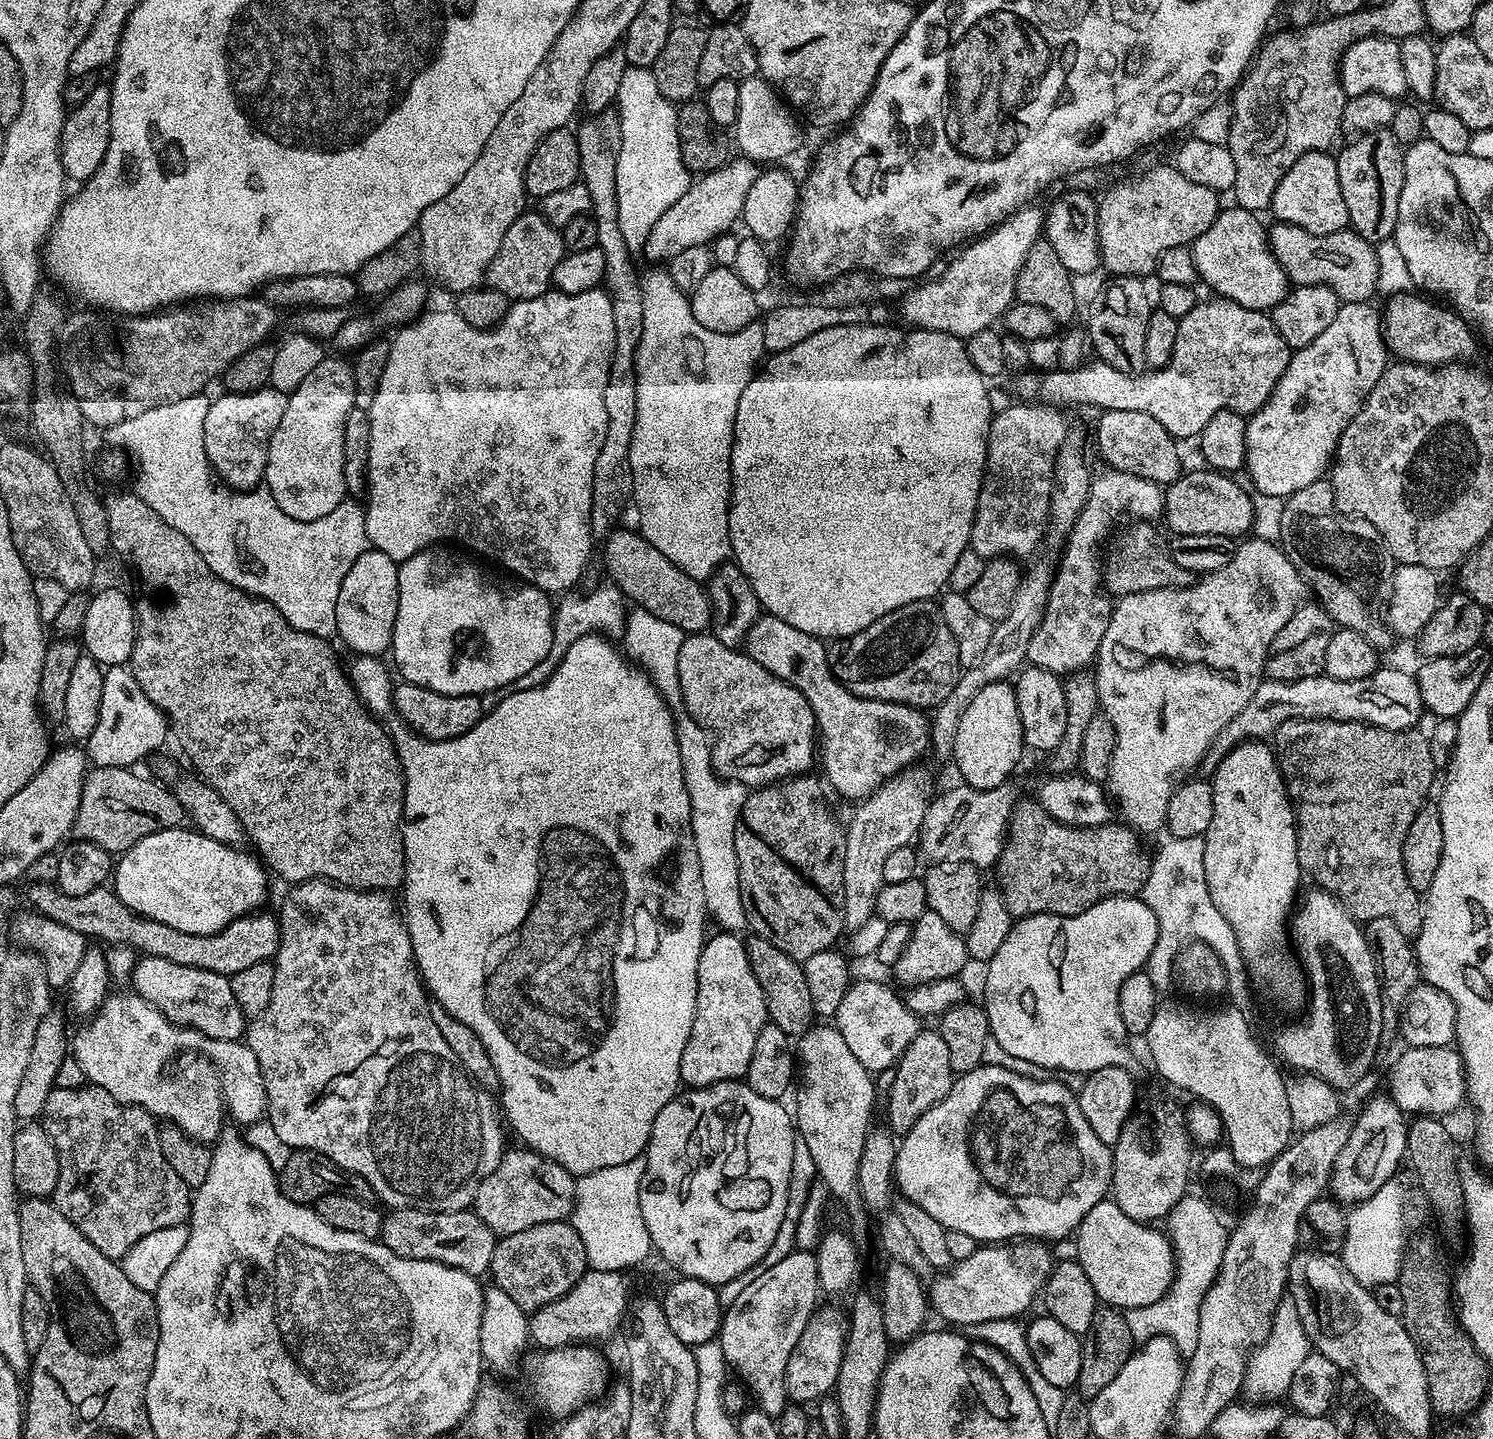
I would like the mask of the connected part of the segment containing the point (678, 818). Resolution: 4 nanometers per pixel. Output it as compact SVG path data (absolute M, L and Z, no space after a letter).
M597 634L578 638L570 646L565 656L561 658L560 664L553 670L548 680L542 682L541 685L534 686L533 689L510 694L508 698L503 699L498 706L495 706L492 712L485 712L469 732L458 738L427 740L424 736L419 736L413 728L409 728L399 718L392 718L392 721L387 721L386 724L388 734L392 737L392 745L396 747L396 753L404 771L404 819L402 821L404 904L402 900L402 919L405 926L408 927L412 943L412 956L420 970L420 979L423 980L431 999L442 1005L454 1018L458 1018L458 1022L466 1022L466 1026L470 1026L470 1030L474 1030L474 1034L478 1034L478 1038L482 1040L482 1046L486 1046L486 1054L490 1054L490 1062L494 1062L494 1070L498 1070L500 1088L502 1093L504 1092L504 1112L508 1115L513 1130L524 1139L521 1141L526 1142L527 1147L533 1149L539 1156L558 1162L558 1166L562 1166L577 1178L590 1174L594 1170L602 1170L609 1163L614 1166L622 1166L625 1157L620 1154L616 1156L616 1143L625 1143L625 1153L635 1153L637 1151L635 1140L647 1142L650 1138L650 1130L654 1126L654 1118L658 1118L658 1114L662 1114L662 1106L670 1103L681 1091L682 1050L686 1050L686 1038L690 1038L690 1026L694 1022L696 991L698 990L698 958L702 954L706 939L702 870L698 866L698 846L694 846L690 796L686 794L686 782L682 774L682 756L678 754L676 722L672 719L672 711L666 706L666 702L661 698L659 690L656 689L647 672L633 663L619 647L616 649L612 644L615 643L605 635Z

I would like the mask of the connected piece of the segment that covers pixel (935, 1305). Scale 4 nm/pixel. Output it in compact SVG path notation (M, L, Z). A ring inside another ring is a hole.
M1031 1238L1011 1246L977 1247L970 1258L955 1261L950 1270L931 1281L926 1292L931 1311L935 1315L937 1312L948 1326L975 1326L994 1318L1023 1317L1032 1299L1041 1295L1044 1283L1052 1273L1054 1259L1048 1248L1051 1247L1047 1243Z

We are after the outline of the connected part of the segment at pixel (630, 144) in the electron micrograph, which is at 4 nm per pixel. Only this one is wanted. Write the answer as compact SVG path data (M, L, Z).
M629 67L626 74L622 76L622 86L618 97L618 115L620 125L622 126L622 150L618 154L618 174L616 175L616 197L618 198L618 226L622 230L622 238L626 238L626 242L630 246L643 246L648 240L648 235L652 232L654 222L658 222L658 218L662 218L662 214L666 210L670 210L670 206L674 206L674 202L678 202L678 198L682 198L682 194L686 194L690 183L690 173L688 165L684 162L684 150L680 147L680 123L676 117L678 108L671 100L667 100L662 94L662 90L658 90L658 82L656 74L652 68L633 68Z

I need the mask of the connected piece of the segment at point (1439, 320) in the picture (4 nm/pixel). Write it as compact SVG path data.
M1393 295L1387 301L1388 309L1383 309L1382 327L1389 353L1400 362L1429 366L1471 361L1476 352L1477 337L1468 321L1459 312L1427 295L1412 295Z

